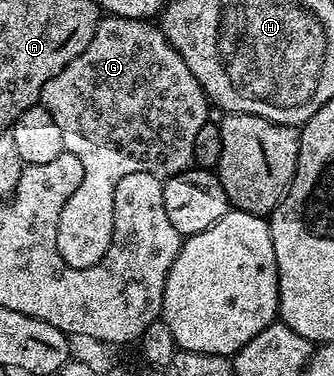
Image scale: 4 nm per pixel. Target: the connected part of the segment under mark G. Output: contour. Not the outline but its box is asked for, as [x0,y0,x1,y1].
[39,16,209,268]

